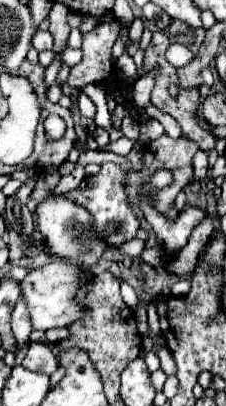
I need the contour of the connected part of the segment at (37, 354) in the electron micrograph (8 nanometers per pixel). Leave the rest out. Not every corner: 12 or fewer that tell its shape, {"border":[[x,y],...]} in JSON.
{"border":[[32,342],[22,366],[52,376],[58,370],[50,344]]}

